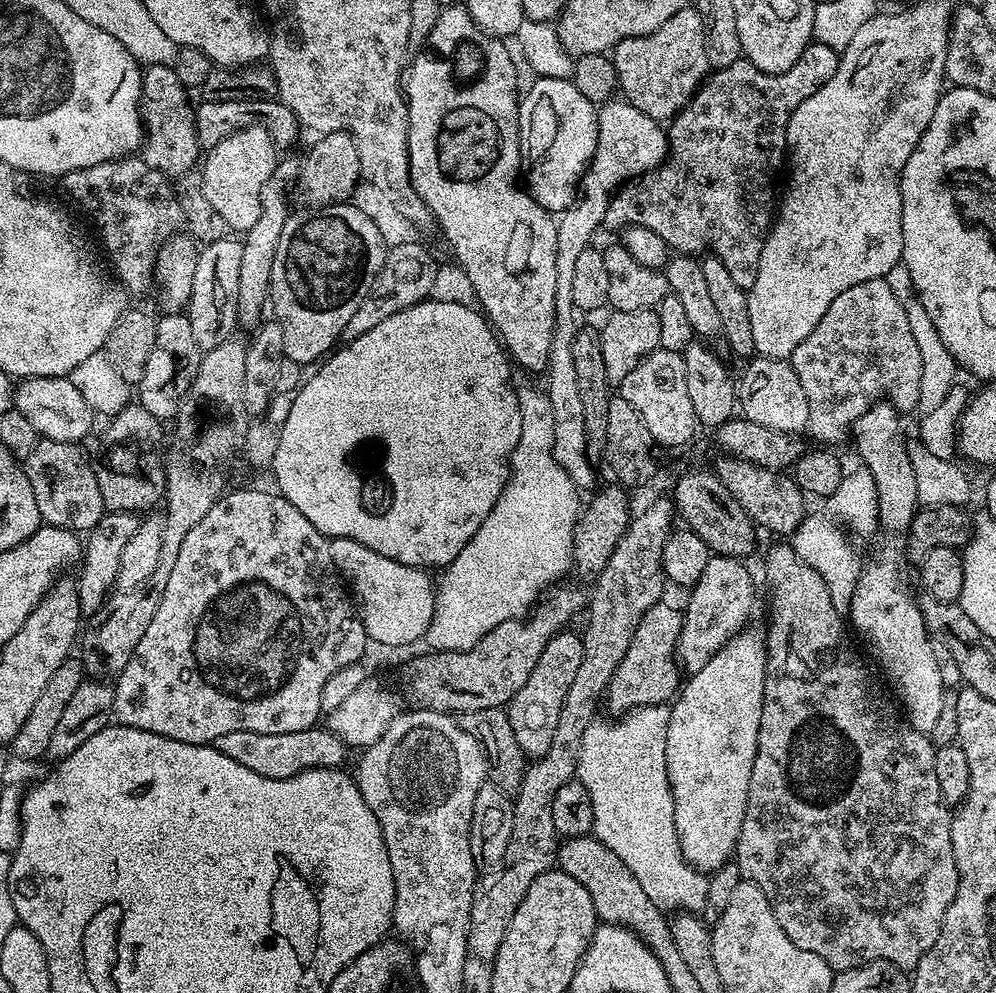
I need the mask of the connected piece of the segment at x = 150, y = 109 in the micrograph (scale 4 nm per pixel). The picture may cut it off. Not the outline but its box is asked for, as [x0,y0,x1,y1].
[140,64,202,178]

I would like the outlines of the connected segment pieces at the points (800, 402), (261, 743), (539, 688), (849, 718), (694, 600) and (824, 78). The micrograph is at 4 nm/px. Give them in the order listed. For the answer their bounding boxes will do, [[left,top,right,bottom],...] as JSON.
[[738,356,810,433],[214,726,346,780],[506,630,583,758],[734,543,958,973],[676,555,756,673],[603,42,839,290]]

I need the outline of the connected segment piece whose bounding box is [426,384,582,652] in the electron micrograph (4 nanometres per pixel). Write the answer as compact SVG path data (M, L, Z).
M532 384L519 385L516 396L520 400L522 434L518 434L518 446L514 446L512 473L502 494L498 494L498 502L494 502L494 510L486 514L486 522L478 526L474 538L462 546L462 554L442 569L440 580L438 576L434 584L434 616L426 637L427 647L434 652L468 652L494 626L529 615L542 593L563 581L574 568L574 526L582 511L582 500L576 497L575 482L554 458L554 410L550 410L550 398Z

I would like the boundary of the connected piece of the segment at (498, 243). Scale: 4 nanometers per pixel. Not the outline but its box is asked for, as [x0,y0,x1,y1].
[406,6,558,373]

